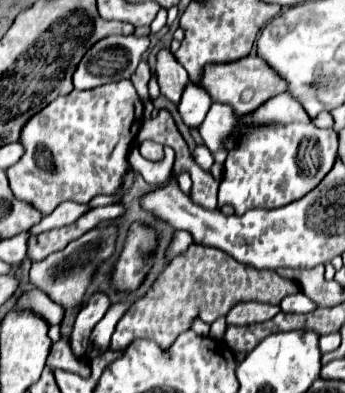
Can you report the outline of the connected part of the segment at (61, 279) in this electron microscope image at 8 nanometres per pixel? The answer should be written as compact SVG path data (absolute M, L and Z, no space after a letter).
M108 224L108 226L98 226L94 230L90 230L88 234L72 240L64 250L50 254L48 258L34 262L30 268L30 282L34 286L38 286L40 290L48 292L48 296L56 302L60 302L66 308L66 318L62 322L62 336L68 340L70 332L72 332L72 324L76 320L76 314L80 310L80 302L82 296L92 280L92 274L96 270L96 264L104 262L106 258L112 256L114 252L114 240L116 240L116 226Z

